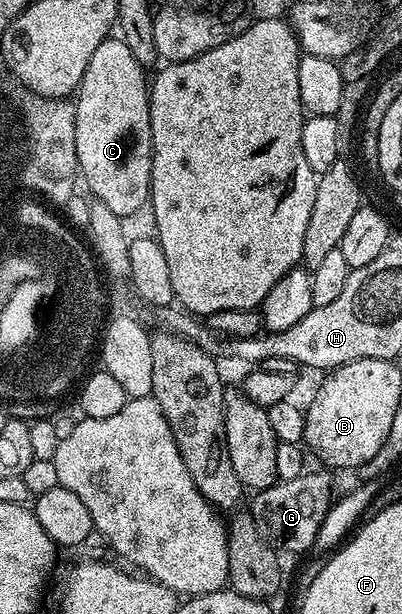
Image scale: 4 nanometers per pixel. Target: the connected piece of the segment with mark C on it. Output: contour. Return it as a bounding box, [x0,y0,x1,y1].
[75,38,153,218]

